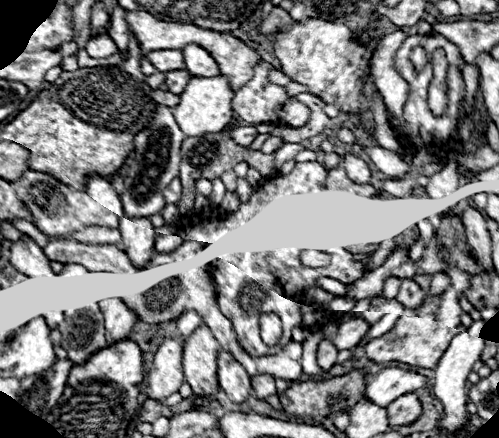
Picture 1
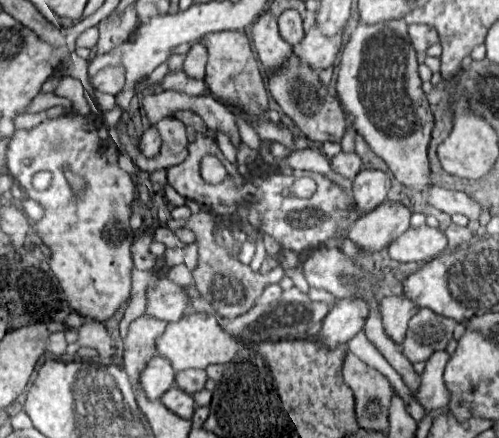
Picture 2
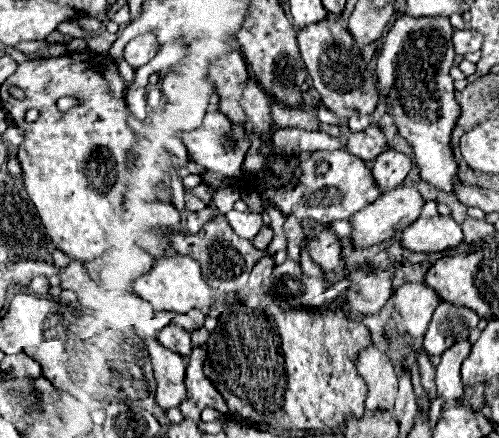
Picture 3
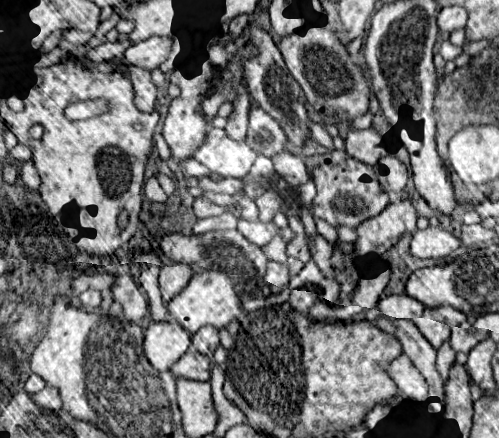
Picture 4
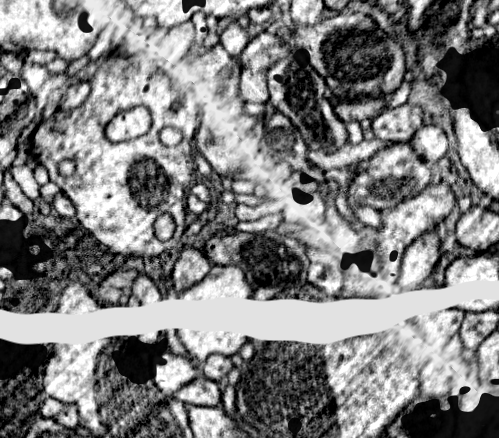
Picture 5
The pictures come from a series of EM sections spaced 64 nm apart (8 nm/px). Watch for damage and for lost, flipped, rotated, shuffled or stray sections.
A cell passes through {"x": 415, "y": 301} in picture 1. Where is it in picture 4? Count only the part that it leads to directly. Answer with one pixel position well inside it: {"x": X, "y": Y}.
{"x": 236, "y": 28}

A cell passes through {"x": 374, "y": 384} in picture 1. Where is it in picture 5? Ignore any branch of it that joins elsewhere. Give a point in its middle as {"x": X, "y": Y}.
{"x": 306, "y": 5}

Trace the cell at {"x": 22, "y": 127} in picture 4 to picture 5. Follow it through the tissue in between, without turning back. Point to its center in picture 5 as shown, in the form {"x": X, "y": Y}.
{"x": 122, "y": 188}

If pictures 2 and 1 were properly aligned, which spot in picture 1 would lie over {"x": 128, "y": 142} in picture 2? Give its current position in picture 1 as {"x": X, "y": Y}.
{"x": 371, "y": 160}

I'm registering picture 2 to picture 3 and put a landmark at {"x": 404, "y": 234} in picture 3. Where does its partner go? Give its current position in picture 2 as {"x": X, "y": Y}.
{"x": 395, "y": 248}

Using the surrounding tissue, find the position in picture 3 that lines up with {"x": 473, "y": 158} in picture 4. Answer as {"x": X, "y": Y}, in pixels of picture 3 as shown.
{"x": 485, "y": 151}

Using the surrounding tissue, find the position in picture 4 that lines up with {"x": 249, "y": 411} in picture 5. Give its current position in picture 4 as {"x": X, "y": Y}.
{"x": 232, "y": 383}

